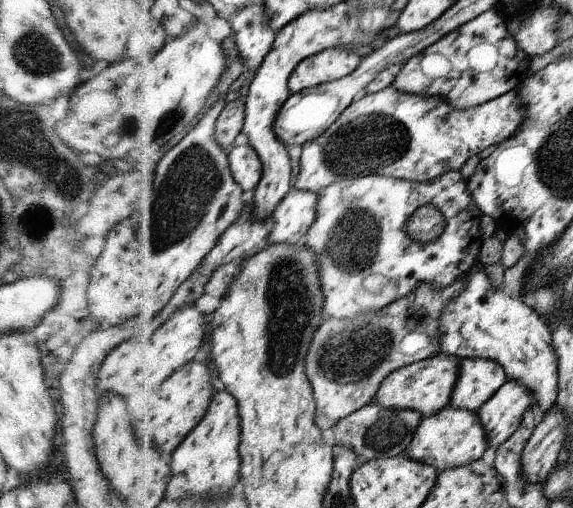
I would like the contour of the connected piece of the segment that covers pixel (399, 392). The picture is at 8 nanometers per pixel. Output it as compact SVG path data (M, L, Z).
M432 355L427 359L396 369L390 374L377 394L376 403L387 409L414 411L421 419L431 417L449 404L457 377L456 362Z

